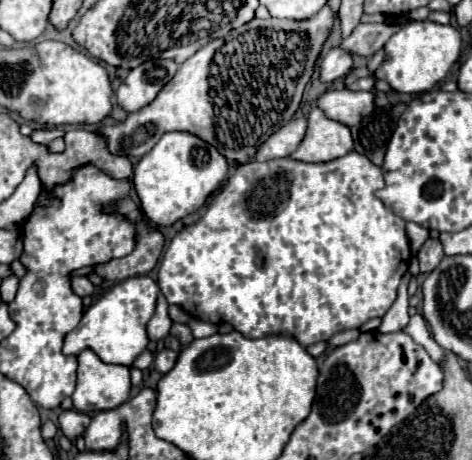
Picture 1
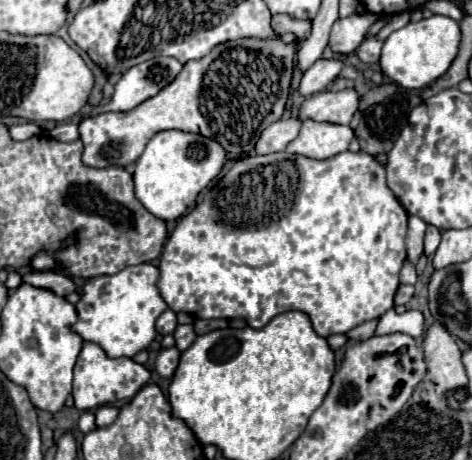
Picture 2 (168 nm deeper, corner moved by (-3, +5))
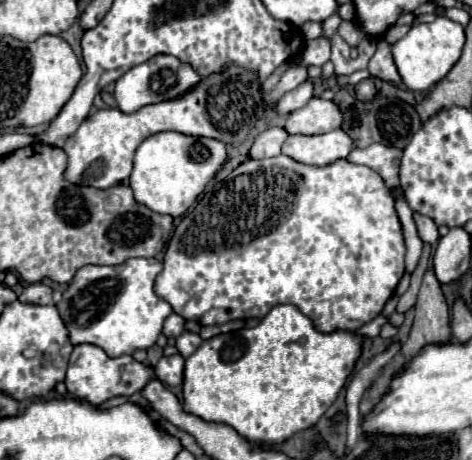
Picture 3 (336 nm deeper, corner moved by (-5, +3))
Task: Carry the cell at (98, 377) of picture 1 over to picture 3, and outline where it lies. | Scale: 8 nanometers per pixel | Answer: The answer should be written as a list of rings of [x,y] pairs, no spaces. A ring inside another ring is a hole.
[[[78,344],[74,346],[66,372],[66,388],[76,398],[86,398],[90,404],[98,406],[114,396],[132,396],[142,390],[142,386],[154,378],[154,370],[142,362],[136,362],[132,356],[124,354],[118,358],[106,356],[106,352],[94,344]]]

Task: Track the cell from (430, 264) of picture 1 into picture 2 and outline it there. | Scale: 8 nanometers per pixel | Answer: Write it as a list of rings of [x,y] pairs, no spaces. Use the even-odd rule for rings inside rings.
[[[428,226],[428,230],[426,230],[426,240],[424,240],[424,254],[426,254],[426,256],[432,256],[432,254],[436,252],[438,244],[440,244],[440,232],[438,232],[438,228]]]

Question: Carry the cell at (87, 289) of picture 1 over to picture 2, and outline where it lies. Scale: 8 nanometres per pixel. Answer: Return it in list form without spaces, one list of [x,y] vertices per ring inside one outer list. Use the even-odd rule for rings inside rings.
[[[42,270],[42,272],[26,272],[24,276],[22,276],[22,280],[26,282],[26,284],[32,284],[32,286],[42,286],[42,288],[50,288],[52,292],[56,292],[56,294],[60,294],[60,296],[68,296],[68,294],[72,294],[74,290],[76,290],[76,284],[74,284],[74,280],[68,276],[68,274],[58,274],[58,272],[46,272],[46,270]]]

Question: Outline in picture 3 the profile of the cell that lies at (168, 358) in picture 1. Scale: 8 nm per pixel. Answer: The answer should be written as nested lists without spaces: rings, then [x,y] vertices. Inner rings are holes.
[[[180,354],[162,356],[160,362],[154,366],[154,372],[166,386],[180,386],[184,378],[184,358]]]

